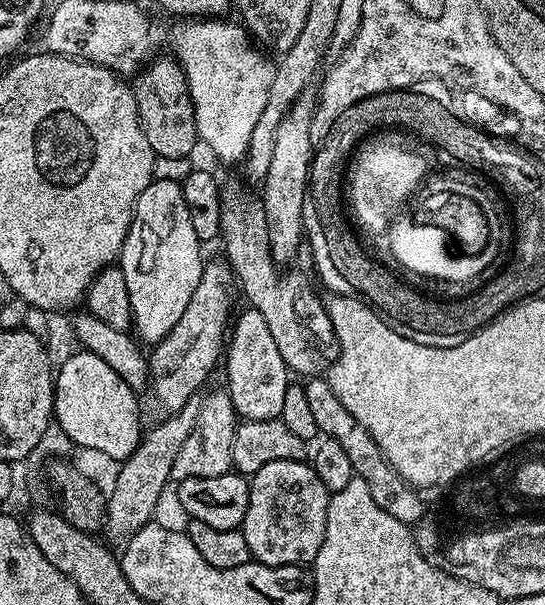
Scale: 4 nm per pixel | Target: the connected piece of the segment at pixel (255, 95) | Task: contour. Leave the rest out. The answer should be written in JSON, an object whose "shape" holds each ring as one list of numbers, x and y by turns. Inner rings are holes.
{"shape":[[181,18,174,21,177,23,169,30,168,53,176,58,185,73,195,108,198,139,209,145,210,152,219,161,240,163,251,144,251,132,259,116,263,116,277,67,260,54,262,51,251,41,244,25,225,21,229,20]]}

